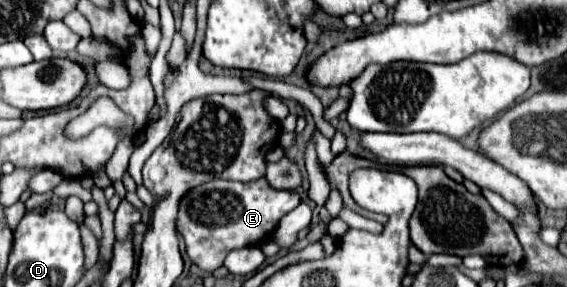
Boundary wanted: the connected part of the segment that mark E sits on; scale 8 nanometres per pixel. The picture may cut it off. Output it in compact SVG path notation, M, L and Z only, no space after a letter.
M213 179L189 191L179 205L177 231L183 235L187 255L203 271L221 267L225 257L243 247L263 245L273 237L279 219L301 203L297 191L277 191L265 179L237 183Z

